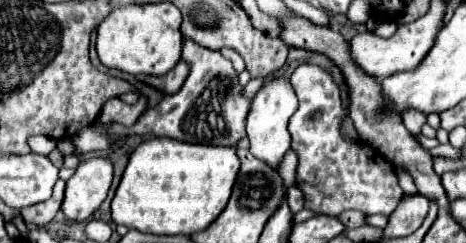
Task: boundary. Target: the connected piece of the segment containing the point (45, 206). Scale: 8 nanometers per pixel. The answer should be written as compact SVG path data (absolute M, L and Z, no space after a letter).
M60 180L60 182L62 182L62 186L58 184L58 186L54 188L52 198L48 198L48 200L42 202L42 204L28 206L28 208L20 210L20 214L24 216L24 220L26 220L28 224L32 224L32 226L44 226L44 224L48 224L48 222L54 218L54 214L60 210L62 198L64 198L64 180Z

